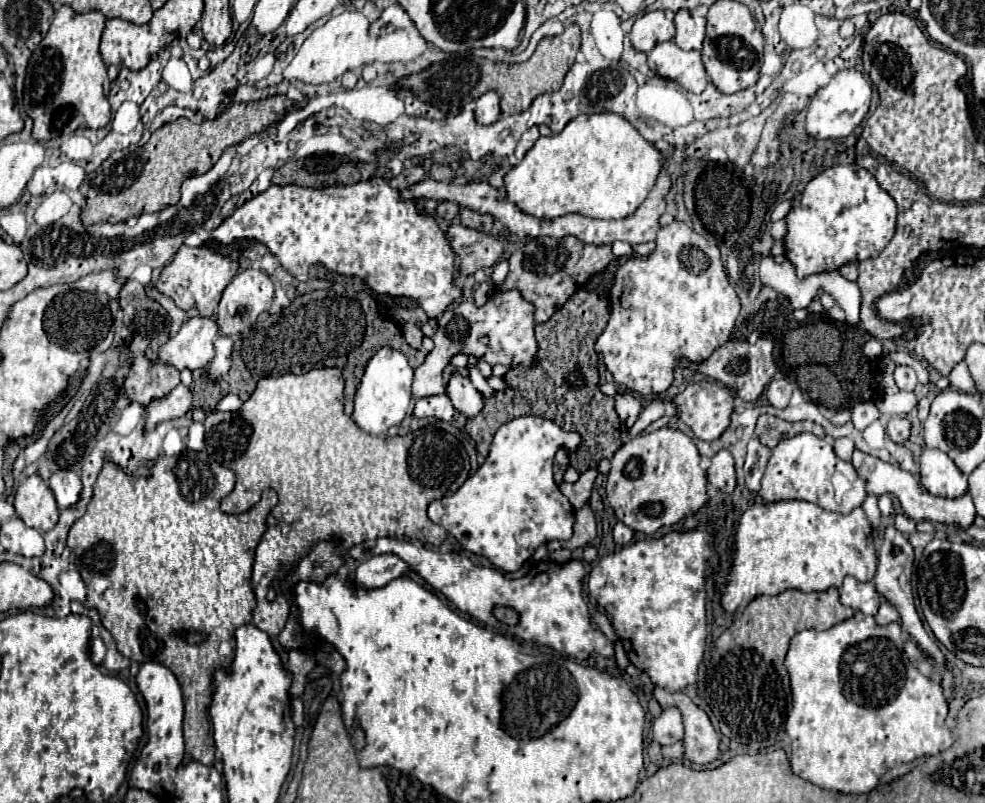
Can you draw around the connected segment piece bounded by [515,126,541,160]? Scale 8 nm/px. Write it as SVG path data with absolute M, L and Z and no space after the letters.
M533 126L533 128L529 128L523 136L521 136L521 140L517 142L517 150L515 150L515 156L517 156L517 160L523 160L523 156L527 154L527 150L535 144L535 140L539 138L541 134L539 134L539 130L537 130L537 126Z

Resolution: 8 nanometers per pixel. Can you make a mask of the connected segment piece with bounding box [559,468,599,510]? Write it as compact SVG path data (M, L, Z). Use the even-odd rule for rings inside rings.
M589 468L587 472L583 472L583 474L581 474L581 478L579 478L575 484L567 484L567 482L563 482L563 484L559 486L559 488L561 488L561 492L569 498L569 502L573 504L573 508L575 508L575 510L589 502L591 486L593 486L593 482L595 482L597 474L599 474L599 472L597 472L595 468Z

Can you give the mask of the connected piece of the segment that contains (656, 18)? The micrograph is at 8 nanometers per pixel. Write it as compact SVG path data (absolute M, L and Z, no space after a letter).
M647 12L635 20L629 38L635 50L649 52L659 42L667 42L675 36L675 24L667 12Z

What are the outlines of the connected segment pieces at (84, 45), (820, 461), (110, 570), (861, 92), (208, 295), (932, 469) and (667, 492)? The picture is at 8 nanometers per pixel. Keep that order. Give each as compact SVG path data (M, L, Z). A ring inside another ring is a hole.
M67 4L55 10L51 28L35 48L25 76L23 104L25 112L33 118L35 140L51 140L71 134L77 128L103 128L111 122L111 106L107 100L111 82L99 54L105 22L107 18L97 10L77 14Z
M797 434L793 438L785 438L785 442L779 442L773 448L765 476L761 480L759 496L765 502L793 498L807 500L819 504L823 510L849 514L853 508L861 506L867 494L865 482L861 482L855 468L849 462L839 460L833 452L833 446L825 438L817 438L813 434Z
M183 450L177 456L159 456L155 458L155 464L151 466L147 476L131 476L125 474L125 470L121 470L121 466L117 466L111 460L103 462L103 468L97 476L97 482L93 486L93 498L87 506L87 512L71 526L69 536L67 536L67 546L71 548L75 566L87 586L87 600L85 606L87 608L97 608L101 614L101 622L103 626L111 632L111 636L117 642L117 650L127 656L129 660L137 662L137 664L145 664L145 662L159 662L163 666L167 666L169 670L175 672L175 678L181 684L183 690L183 700L185 700L185 744L187 744L187 756L185 760L197 760L201 764L211 766L215 760L215 740L209 738L211 736L211 722L209 722L209 704L211 704L211 676L215 668L225 668L229 666L229 658L221 658L219 656L219 646L221 642L233 642L233 634L239 626L247 624L251 620L251 612L255 608L255 594L251 590L251 566L253 566L253 558L255 558L255 546L259 544L263 532L265 532L265 516L269 514L269 510L277 504L277 494L275 490L265 490L261 494L261 500L249 508L247 512L235 516L235 514L225 514L219 510L219 502L221 498L225 498L229 492L233 490L233 472L221 464L217 464L207 452L195 452L195 450Z
M855 68L839 70L831 78L831 82L825 88L817 90L817 94L811 98L809 108L807 108L807 132L809 132L809 136L819 138L819 140L845 138L867 116L869 104L871 104L871 84L869 84L869 80Z
M181 246L177 254L173 256L173 262L169 262L159 280L155 282L155 288L169 296L179 308L189 310L197 308L201 316L213 316L221 300L223 288L233 280L233 276L238 273L239 264L237 261L230 260L228 257L221 256L207 246Z
M923 446L919 466L921 466L919 470L921 484L933 496L955 498L965 494L967 478L961 474L961 470L957 470L953 460L945 452Z
M659 428L625 442L611 458L607 478L607 500L617 520L637 532L653 534L699 512L709 500L707 474L699 462L695 442L675 428Z

